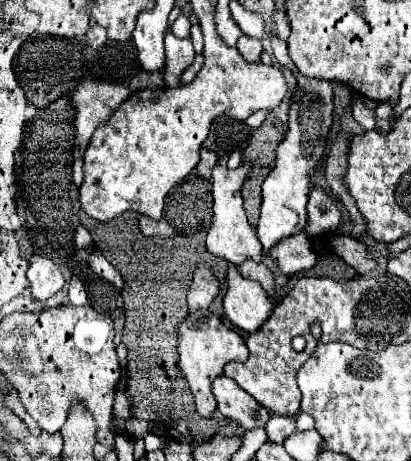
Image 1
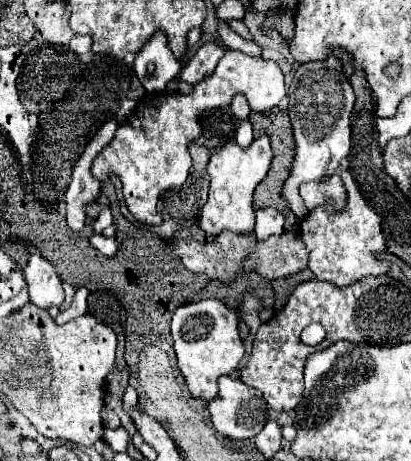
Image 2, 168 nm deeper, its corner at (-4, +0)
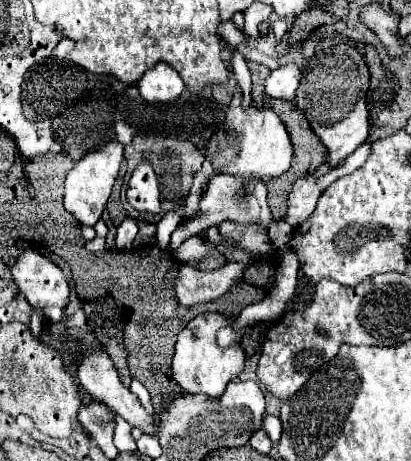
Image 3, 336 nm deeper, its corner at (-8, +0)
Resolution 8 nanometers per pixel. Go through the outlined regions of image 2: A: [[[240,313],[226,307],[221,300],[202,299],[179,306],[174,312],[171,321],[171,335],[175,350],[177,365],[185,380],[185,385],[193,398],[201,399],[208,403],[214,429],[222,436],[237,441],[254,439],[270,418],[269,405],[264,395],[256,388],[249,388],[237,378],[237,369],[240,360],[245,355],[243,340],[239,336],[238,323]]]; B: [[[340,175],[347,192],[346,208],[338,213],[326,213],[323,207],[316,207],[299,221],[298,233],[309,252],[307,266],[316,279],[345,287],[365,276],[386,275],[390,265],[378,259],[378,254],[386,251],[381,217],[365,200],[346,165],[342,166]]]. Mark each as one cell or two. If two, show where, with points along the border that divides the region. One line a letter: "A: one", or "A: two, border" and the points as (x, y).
A: two, border (235, 374), (223, 374), (218, 379), (217, 393), (209, 403)
B: one

